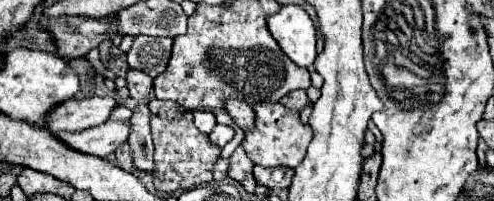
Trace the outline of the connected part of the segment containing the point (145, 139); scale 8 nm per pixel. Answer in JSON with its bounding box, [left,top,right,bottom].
[128,102,154,172]

